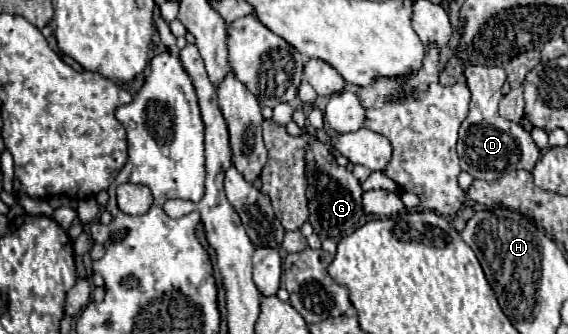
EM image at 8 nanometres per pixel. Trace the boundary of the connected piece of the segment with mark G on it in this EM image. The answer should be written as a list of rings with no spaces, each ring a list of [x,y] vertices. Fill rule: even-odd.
[[[290,122],[286,126],[290,136],[302,136],[302,134],[312,134],[314,140],[306,146],[306,180],[308,180],[308,188],[306,188],[306,198],[308,198],[308,222],[312,224],[314,232],[320,238],[330,238],[334,242],[338,242],[340,238],[344,238],[346,234],[352,234],[364,218],[362,212],[362,188],[360,182],[352,176],[352,172],[348,172],[344,166],[338,166],[334,154],[320,142],[316,140],[316,134],[312,128],[300,128],[294,122]]]

